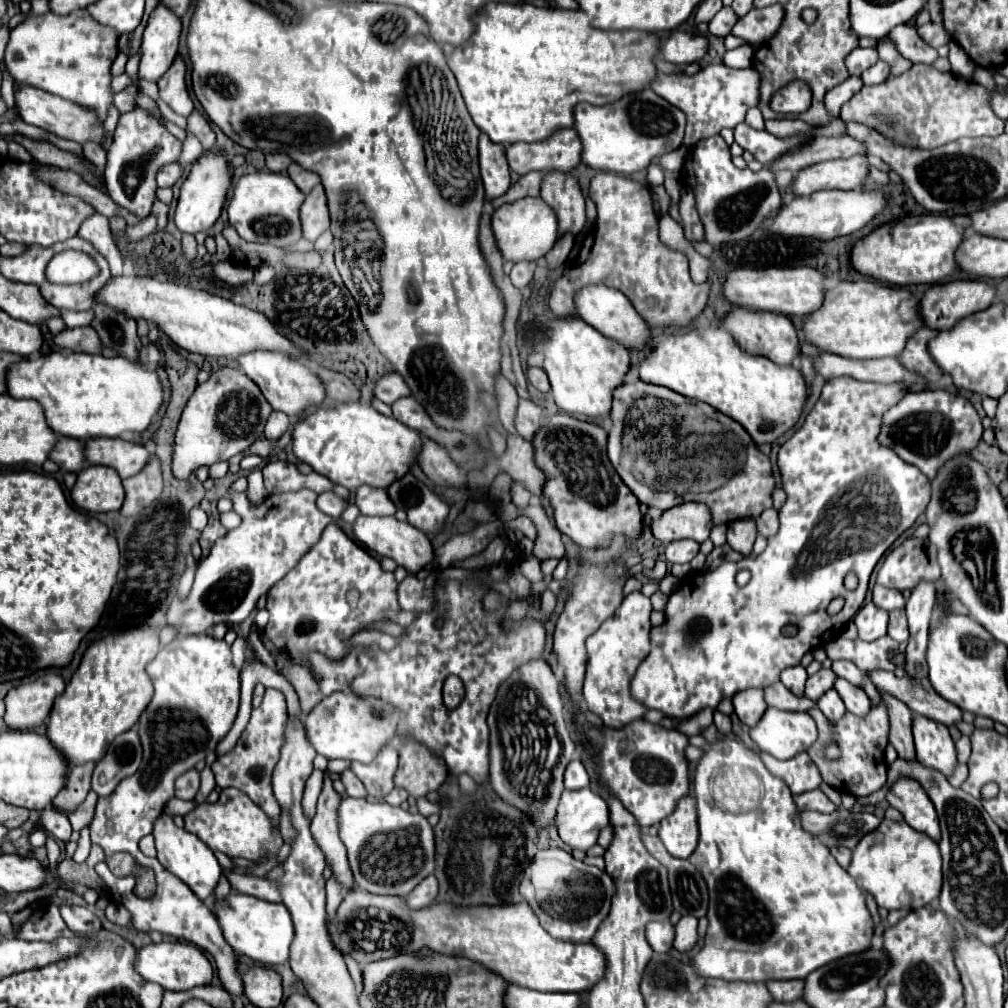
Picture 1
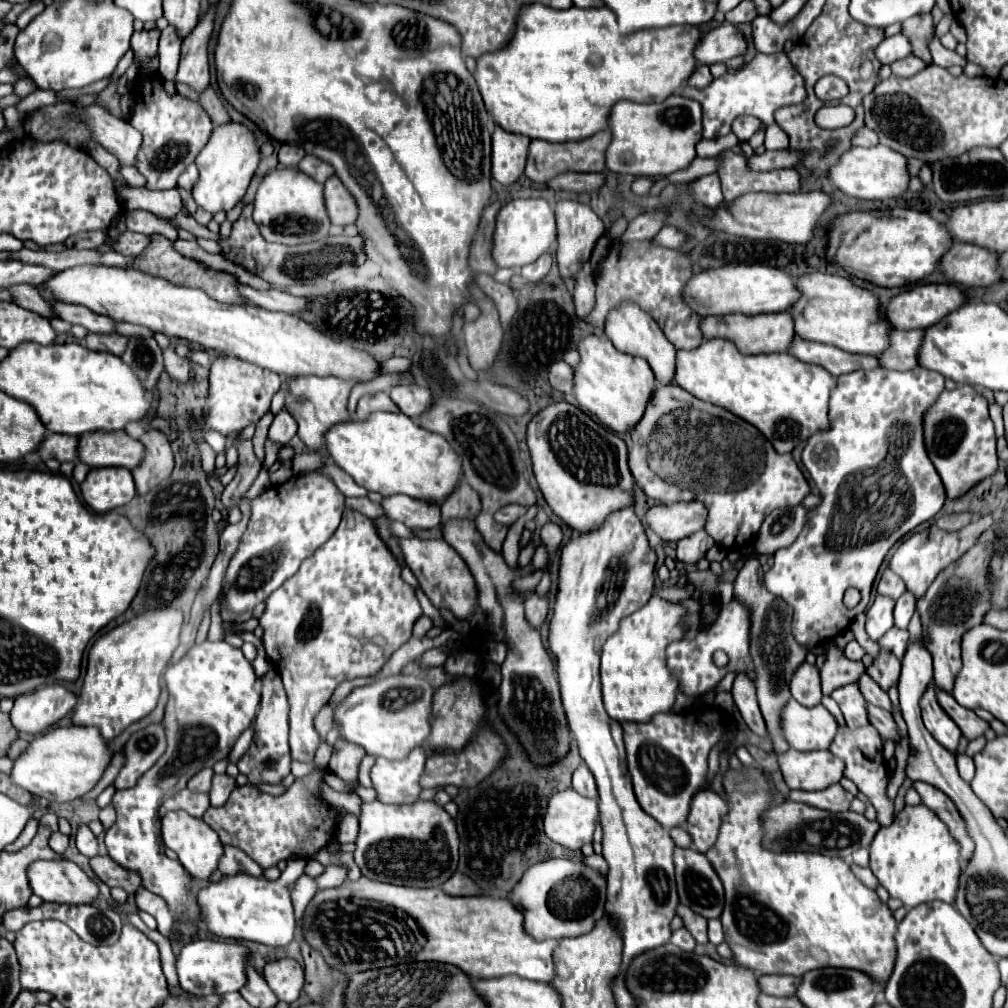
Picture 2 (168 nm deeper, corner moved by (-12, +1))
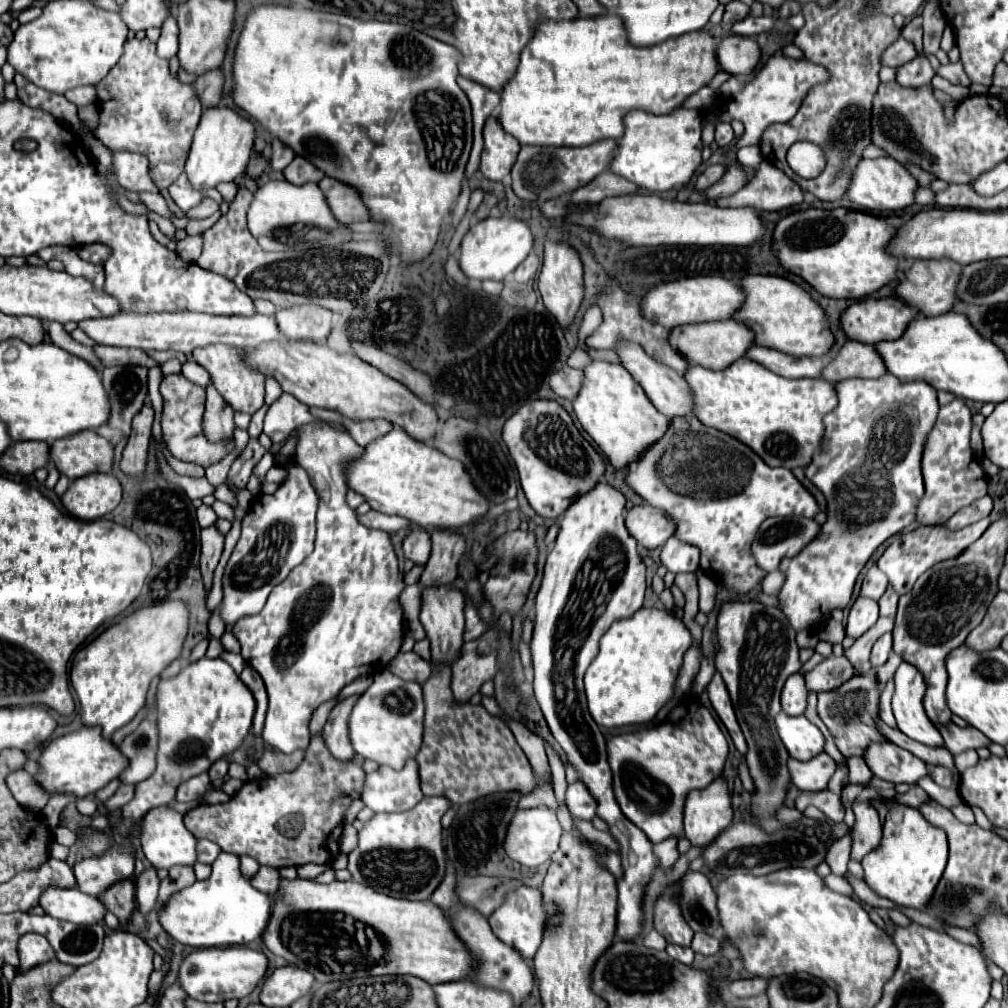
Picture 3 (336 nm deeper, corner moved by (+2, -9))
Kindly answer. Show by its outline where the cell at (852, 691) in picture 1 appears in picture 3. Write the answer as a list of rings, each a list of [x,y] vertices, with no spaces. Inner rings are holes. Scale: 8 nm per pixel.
[[[886,741],[872,743],[866,751],[866,763],[872,773],[890,783],[916,783],[928,775],[926,763],[910,755],[910,751]]]

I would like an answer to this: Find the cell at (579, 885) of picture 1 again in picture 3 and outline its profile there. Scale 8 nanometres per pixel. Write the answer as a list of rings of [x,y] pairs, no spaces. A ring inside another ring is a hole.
[[[520,887],[514,893],[510,893],[510,897],[504,901],[502,907],[498,907],[490,917],[490,927],[494,931],[494,935],[504,941],[506,945],[514,947],[524,959],[532,959],[536,949],[542,943],[542,933],[544,933],[544,925],[546,925],[546,917],[548,913],[552,913],[552,905],[546,905],[542,901],[542,893],[540,889],[534,887]]]

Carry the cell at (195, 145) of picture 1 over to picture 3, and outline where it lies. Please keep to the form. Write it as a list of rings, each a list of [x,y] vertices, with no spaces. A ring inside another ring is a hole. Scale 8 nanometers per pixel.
[[[168,17],[162,25],[162,35],[158,39],[158,55],[170,59],[178,53],[178,25],[174,17]]]

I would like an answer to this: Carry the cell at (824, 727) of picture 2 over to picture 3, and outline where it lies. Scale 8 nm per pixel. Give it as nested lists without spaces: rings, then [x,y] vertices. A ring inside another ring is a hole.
[[[780,713],[776,717],[776,727],[778,727],[778,735],[782,743],[786,745],[790,757],[808,761],[814,755],[824,751],[826,739],[822,731],[814,723],[810,723],[804,715],[790,717],[786,713]]]

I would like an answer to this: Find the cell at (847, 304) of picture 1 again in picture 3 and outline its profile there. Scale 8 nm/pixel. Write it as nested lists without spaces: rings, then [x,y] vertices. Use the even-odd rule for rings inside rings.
[[[746,275],[740,283],[742,291],[746,291],[746,307],[742,307],[734,319],[746,323],[746,327],[754,331],[754,343],[798,357],[822,357],[828,353],[834,337],[826,327],[826,315],[802,287],[774,275]]]

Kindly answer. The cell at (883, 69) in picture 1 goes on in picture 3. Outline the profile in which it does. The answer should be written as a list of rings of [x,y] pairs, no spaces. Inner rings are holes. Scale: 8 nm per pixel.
[[[918,55],[910,63],[898,67],[896,81],[904,87],[922,87],[922,85],[928,85],[934,75],[936,75],[936,71],[932,69],[926,55]]]

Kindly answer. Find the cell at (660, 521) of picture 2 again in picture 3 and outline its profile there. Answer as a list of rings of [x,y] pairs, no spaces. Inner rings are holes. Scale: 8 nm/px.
[[[650,505],[632,507],[626,513],[626,527],[644,549],[662,547],[676,531],[674,519],[668,517],[662,509]]]

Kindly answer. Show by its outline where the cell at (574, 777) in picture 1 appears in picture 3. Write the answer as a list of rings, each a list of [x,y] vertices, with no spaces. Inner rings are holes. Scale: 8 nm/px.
[[[576,781],[576,783],[568,785],[566,805],[568,805],[568,809],[574,817],[586,819],[586,821],[594,819],[596,807],[598,807],[598,803],[594,803],[594,797],[590,795],[588,787],[582,781]]]

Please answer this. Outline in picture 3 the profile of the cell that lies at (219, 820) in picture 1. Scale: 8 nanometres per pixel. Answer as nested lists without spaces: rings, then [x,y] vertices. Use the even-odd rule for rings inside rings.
[[[318,733],[312,737],[302,763],[294,771],[250,779],[230,801],[218,805],[202,803],[190,809],[184,815],[184,823],[194,837],[214,841],[222,851],[234,855],[250,855],[260,865],[280,869],[286,865],[298,867],[310,861],[320,865],[332,863],[340,853],[346,809],[356,795],[360,797],[366,779],[362,763],[362,755],[358,753],[350,763],[338,763],[338,759],[326,751],[322,733]]]

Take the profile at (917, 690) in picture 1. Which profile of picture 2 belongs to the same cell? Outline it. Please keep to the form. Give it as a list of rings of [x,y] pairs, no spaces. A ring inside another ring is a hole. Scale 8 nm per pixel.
[[[936,689],[936,697],[938,697],[940,707],[950,715],[950,719],[954,719],[954,723],[960,727],[962,735],[966,735],[968,739],[976,739],[976,737],[980,737],[988,729],[988,723],[982,721],[974,711],[962,707],[952,697],[952,693],[948,693],[944,689]]]

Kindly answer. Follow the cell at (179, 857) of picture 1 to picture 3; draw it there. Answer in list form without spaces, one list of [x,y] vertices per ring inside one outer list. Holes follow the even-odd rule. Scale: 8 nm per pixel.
[[[160,805],[150,809],[140,821],[140,843],[146,859],[156,867],[156,869],[170,869],[174,865],[194,865],[196,863],[196,841],[194,835],[186,829],[182,823],[182,815],[174,811],[172,807]]]

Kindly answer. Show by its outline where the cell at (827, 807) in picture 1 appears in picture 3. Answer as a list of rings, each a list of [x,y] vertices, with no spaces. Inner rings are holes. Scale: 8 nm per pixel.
[[[824,789],[824,791],[818,791],[818,793],[802,793],[798,799],[796,799],[796,809],[798,811],[804,811],[808,805],[814,805],[818,807],[822,813],[826,813],[826,817],[834,823],[842,821],[844,819],[844,807],[842,807],[842,801],[840,801],[840,795]]]

